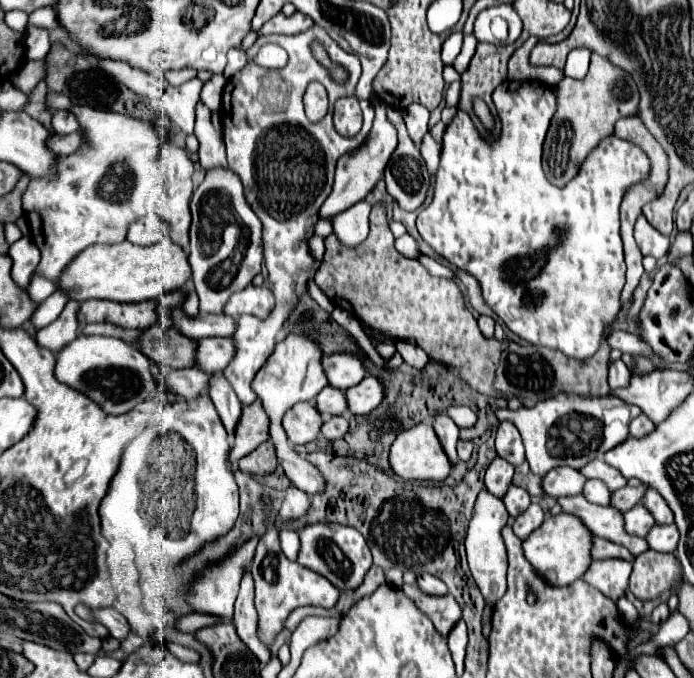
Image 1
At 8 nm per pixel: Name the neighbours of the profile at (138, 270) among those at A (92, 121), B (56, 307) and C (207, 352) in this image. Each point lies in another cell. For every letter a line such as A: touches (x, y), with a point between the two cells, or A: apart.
A: touches (86, 249)
B: touches (64, 292)
C: apart

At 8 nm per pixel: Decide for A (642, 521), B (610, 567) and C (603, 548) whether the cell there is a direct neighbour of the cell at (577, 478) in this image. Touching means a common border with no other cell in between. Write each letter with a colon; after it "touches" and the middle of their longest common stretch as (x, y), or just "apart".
A: apart
B: apart
C: apart

